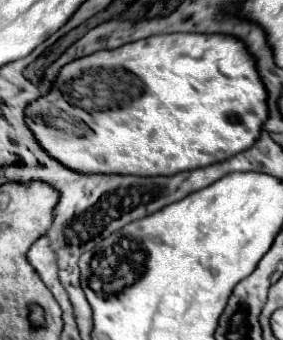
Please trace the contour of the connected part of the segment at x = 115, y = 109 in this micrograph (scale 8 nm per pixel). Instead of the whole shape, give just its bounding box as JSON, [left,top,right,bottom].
[25,33,267,177]

